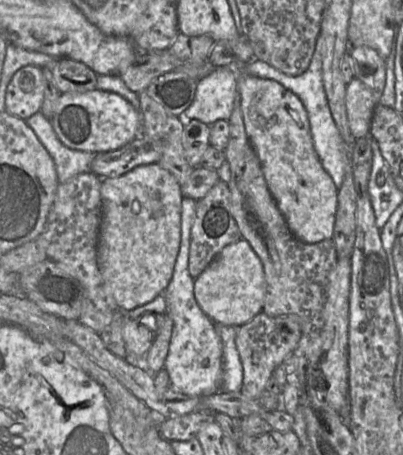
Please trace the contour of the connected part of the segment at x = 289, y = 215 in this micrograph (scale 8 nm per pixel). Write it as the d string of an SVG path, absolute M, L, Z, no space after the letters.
M241 65L237 71L238 98L246 134L262 167L268 189L288 228L301 241L314 244L333 238L337 210L338 189L323 168L314 149L307 111L293 92L275 80L244 73Z

